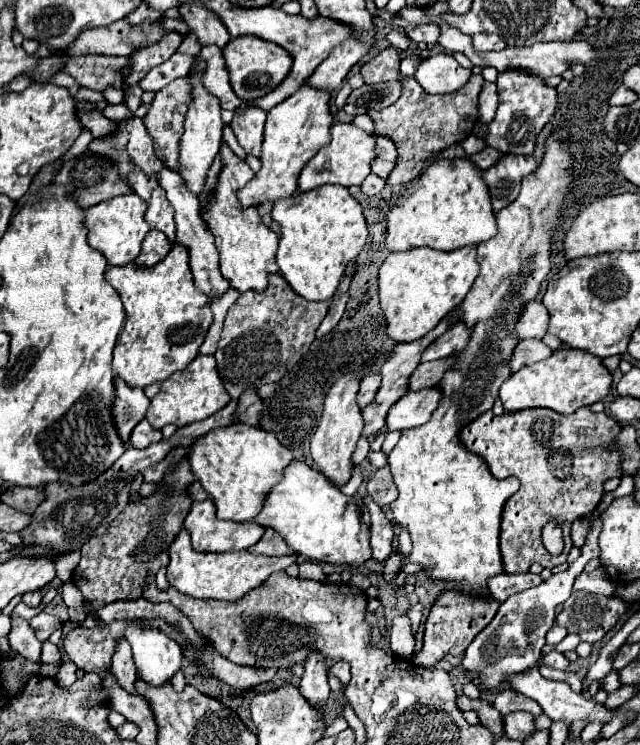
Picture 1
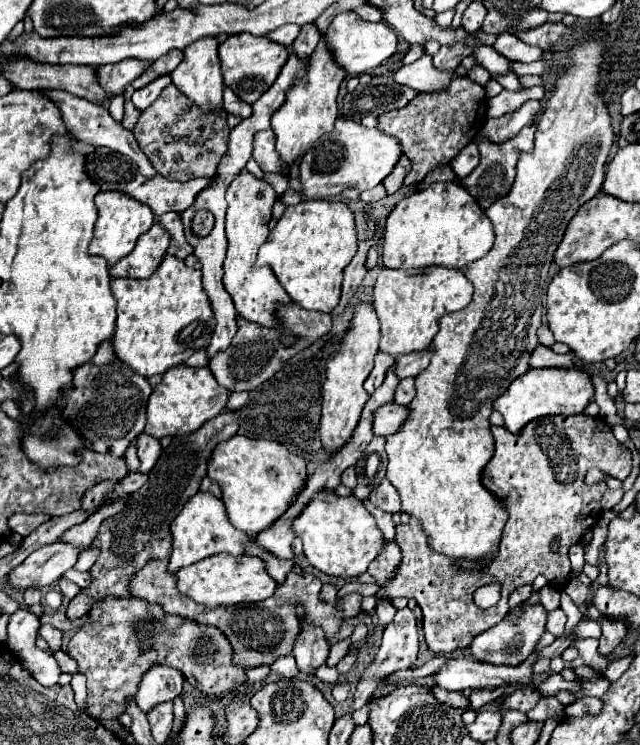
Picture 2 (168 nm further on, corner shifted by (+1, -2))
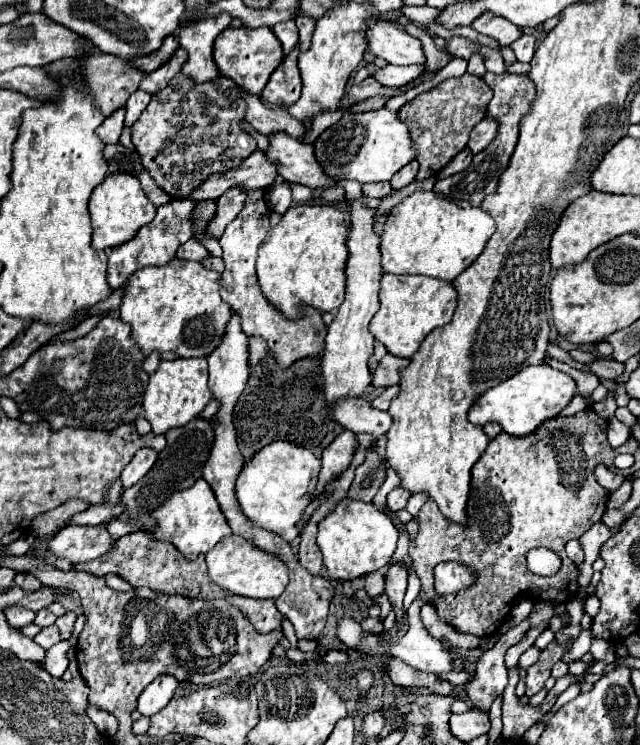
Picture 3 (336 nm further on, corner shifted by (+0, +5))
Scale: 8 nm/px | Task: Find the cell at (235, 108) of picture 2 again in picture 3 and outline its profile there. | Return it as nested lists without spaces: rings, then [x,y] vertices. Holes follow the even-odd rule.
[[[241,92],[247,110],[245,110],[245,120],[261,134],[271,134],[271,132],[287,132],[289,136],[301,138],[305,132],[305,126],[295,120],[289,112],[285,112],[283,108],[267,108],[267,104],[263,104],[263,100],[259,100],[259,96],[251,96],[247,92]]]

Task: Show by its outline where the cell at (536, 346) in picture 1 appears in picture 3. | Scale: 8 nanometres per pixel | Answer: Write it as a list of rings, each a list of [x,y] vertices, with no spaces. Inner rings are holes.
[[[597,358],[593,362],[587,364],[589,370],[599,376],[599,378],[617,378],[623,374],[623,364],[621,362],[615,362],[615,360],[609,360],[609,358]]]

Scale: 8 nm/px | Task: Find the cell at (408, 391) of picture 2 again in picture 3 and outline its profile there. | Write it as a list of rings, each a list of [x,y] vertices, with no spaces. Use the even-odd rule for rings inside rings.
[[[389,386],[389,388],[385,388],[379,396],[375,396],[371,404],[373,404],[375,408],[379,408],[379,410],[387,410],[389,404],[391,404],[391,400],[393,400],[397,394],[399,394],[399,386]]]

